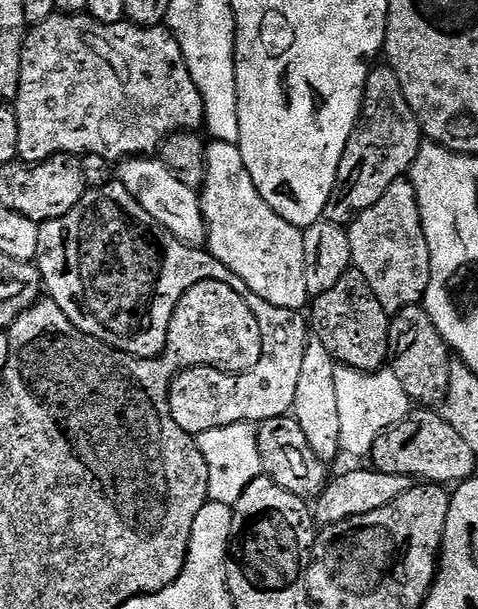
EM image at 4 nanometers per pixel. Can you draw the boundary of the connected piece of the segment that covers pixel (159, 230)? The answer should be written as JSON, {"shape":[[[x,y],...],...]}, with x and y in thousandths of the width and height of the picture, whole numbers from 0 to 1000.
{"shape":[[[232,299],[182,312],[134,358],[105,361],[82,373],[84,404],[75,438],[94,484],[142,516],[142,529],[176,548],[226,568],[287,585],[291,591],[320,591],[347,576],[347,553],[356,544],[356,519],[381,484],[410,463],[450,460],[483,465],[477,437],[460,430],[429,406],[387,401],[347,374],[335,373],[268,319],[255,302]]]}

